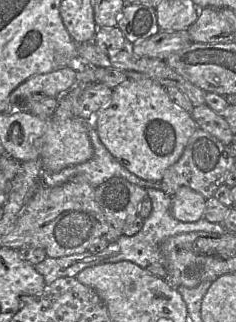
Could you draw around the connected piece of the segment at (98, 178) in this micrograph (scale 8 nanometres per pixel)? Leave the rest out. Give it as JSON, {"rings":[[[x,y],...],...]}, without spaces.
{"rings":[[[89,125],[89,138],[93,147],[93,157],[85,163],[69,166],[57,173],[46,172],[42,168],[41,183],[48,187],[57,187],[67,182],[88,182],[94,188],[114,177],[121,177],[128,182],[145,189],[160,188],[161,182],[140,179],[128,171],[100,142],[94,127]]]}

